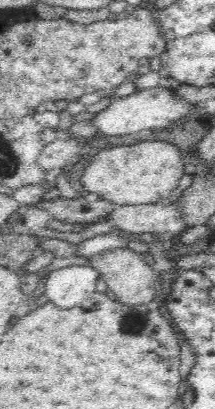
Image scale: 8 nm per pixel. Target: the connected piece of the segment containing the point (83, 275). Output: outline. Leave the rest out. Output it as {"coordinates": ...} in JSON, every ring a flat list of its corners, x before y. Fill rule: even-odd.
{"coordinates":[[70,265,48,274,44,295,60,308,81,306,96,293,99,272,90,265]]}

